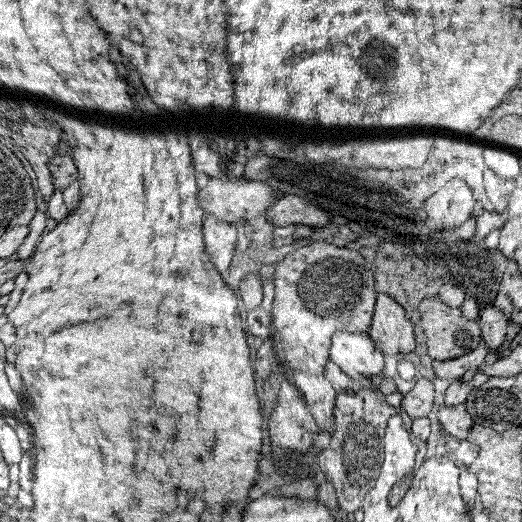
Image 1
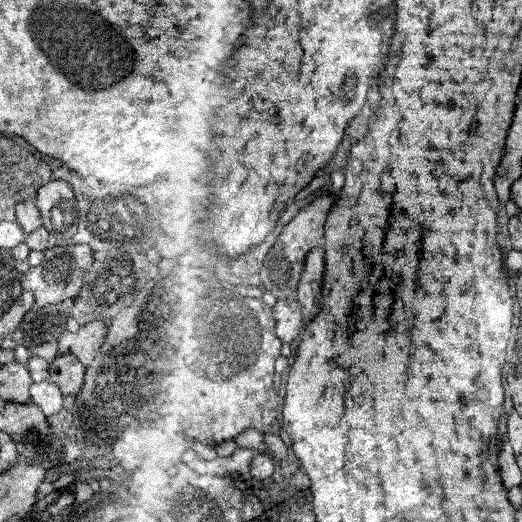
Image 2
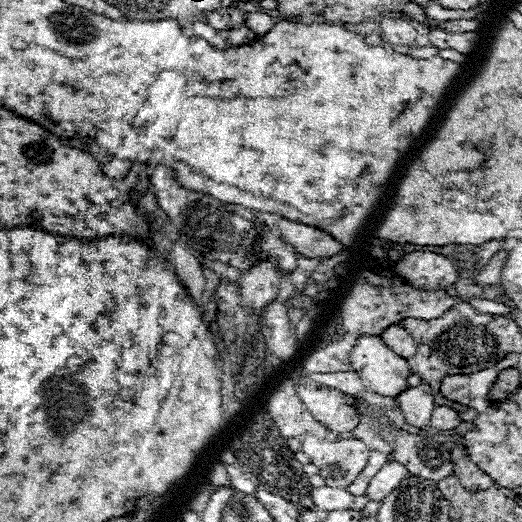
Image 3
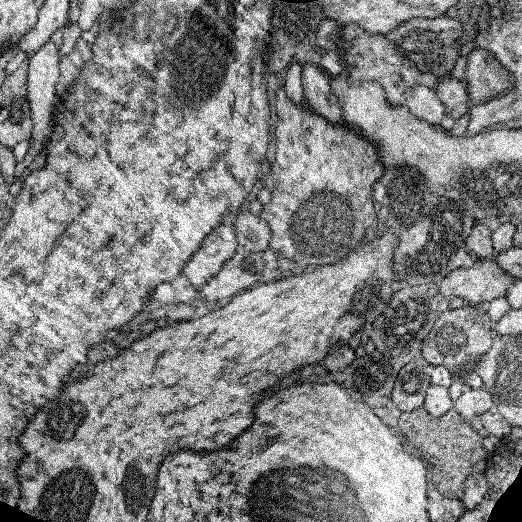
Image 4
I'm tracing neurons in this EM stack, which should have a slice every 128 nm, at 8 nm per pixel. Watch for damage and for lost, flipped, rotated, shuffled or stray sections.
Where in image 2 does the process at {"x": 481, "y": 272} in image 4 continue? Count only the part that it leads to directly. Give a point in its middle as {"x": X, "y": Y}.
{"x": 82, "y": 346}

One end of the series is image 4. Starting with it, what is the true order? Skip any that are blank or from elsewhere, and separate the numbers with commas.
4, 2, 3, 1

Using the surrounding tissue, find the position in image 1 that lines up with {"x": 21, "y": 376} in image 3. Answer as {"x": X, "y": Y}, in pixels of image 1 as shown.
{"x": 371, "y": 14}

